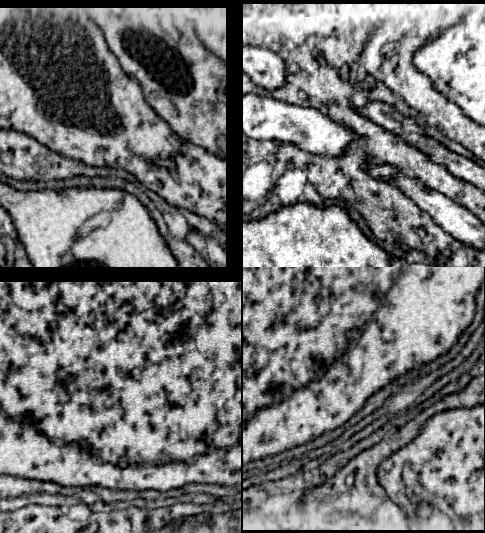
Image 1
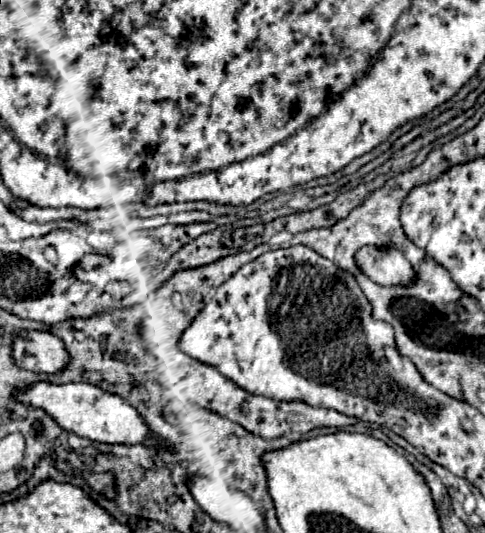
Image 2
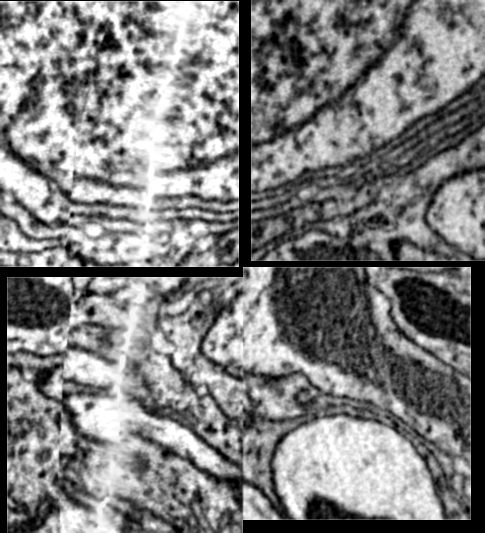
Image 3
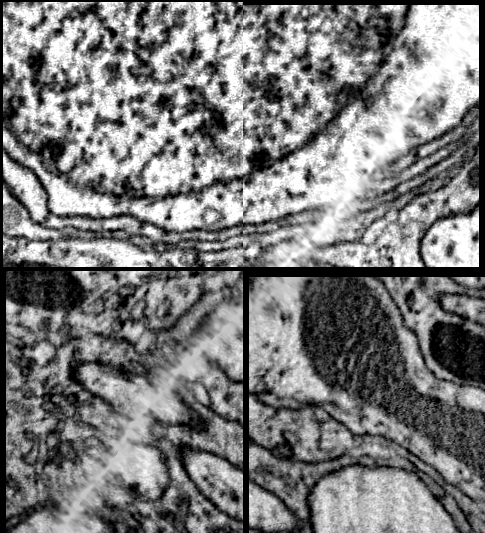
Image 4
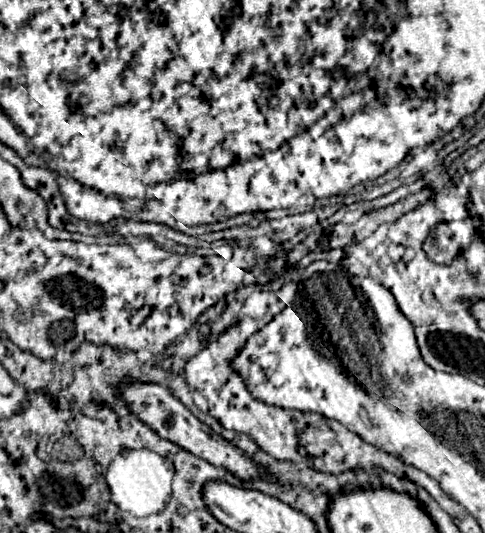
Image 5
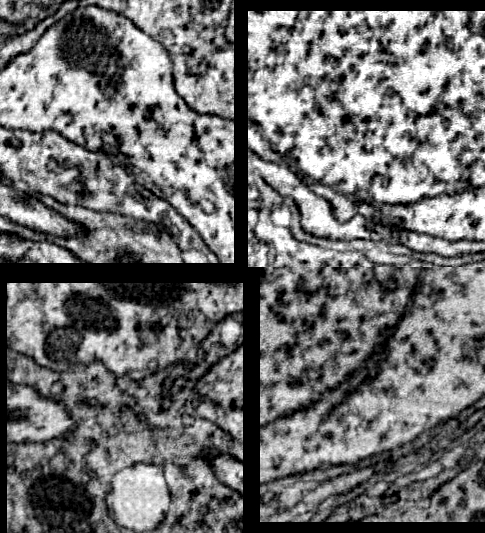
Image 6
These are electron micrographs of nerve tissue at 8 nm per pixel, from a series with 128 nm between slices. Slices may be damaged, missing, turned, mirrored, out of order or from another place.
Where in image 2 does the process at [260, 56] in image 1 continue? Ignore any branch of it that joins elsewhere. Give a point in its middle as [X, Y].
[43, 353]

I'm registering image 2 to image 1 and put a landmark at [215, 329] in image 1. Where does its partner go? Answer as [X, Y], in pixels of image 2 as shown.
[223, 40]

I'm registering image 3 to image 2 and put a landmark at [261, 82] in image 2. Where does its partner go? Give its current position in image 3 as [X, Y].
[274, 65]

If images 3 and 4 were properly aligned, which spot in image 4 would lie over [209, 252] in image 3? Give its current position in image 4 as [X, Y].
[212, 278]

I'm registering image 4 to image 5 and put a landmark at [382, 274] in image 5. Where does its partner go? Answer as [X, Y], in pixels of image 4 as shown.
[398, 286]

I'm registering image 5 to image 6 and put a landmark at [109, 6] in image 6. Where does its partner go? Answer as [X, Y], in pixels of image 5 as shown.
[354, 269]

